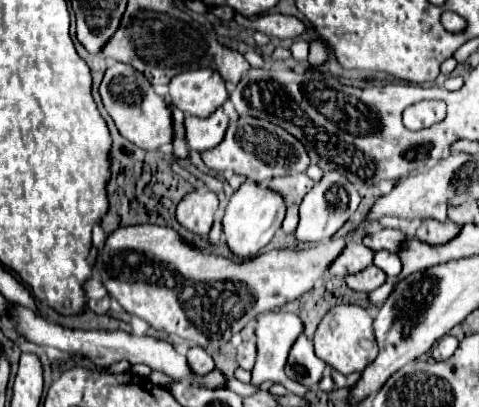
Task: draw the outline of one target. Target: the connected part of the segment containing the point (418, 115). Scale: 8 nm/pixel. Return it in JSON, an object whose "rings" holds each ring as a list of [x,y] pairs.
{"rings":[[[420,101],[404,109],[404,125],[412,131],[430,127],[446,117],[446,105],[442,101]]]}

